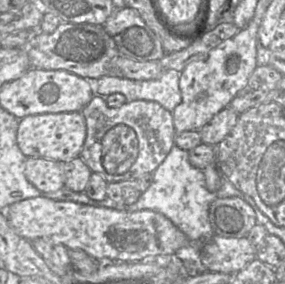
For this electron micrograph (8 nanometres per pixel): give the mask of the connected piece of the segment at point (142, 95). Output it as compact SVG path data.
M165 70L161 77L154 80L130 80L105 75L97 80L97 95L107 97L121 93L127 102L153 101L172 113L182 101L179 77L180 72L176 70Z

